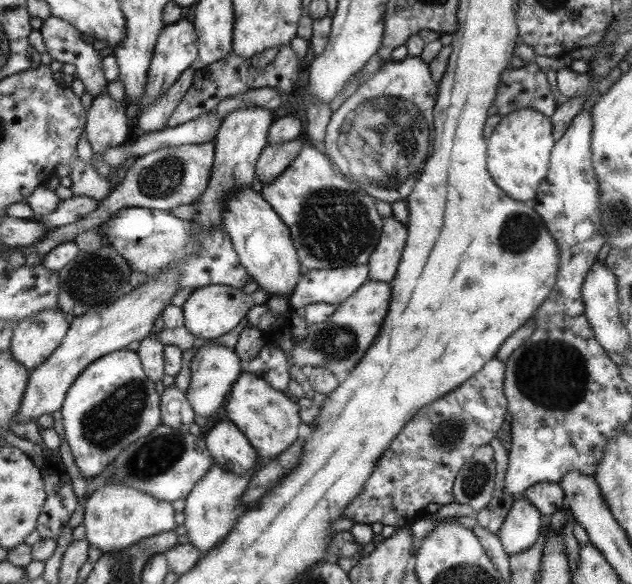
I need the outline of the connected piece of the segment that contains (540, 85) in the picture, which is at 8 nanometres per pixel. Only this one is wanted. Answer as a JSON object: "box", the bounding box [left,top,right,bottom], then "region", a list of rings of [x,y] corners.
{"box":[495,62,559,117],"region":[[[534,62],[514,69],[510,65],[501,76],[495,101],[500,116],[520,109],[537,109],[552,117],[559,107],[547,82],[547,74]]]}

